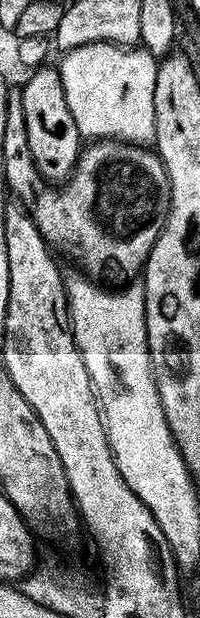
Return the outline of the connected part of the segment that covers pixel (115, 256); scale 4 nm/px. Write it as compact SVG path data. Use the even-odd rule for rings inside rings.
M97 138L82 147L68 180L60 187L45 186L34 198L31 213L39 234L50 249L74 256L85 267L83 272L86 277L102 276L106 285L125 286L142 275L147 258L169 216L170 202L167 170L152 147L112 138Z

